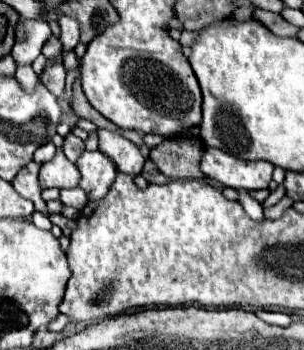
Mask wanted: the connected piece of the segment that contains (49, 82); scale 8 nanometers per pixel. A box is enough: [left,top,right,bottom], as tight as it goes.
[43,65,65,97]

